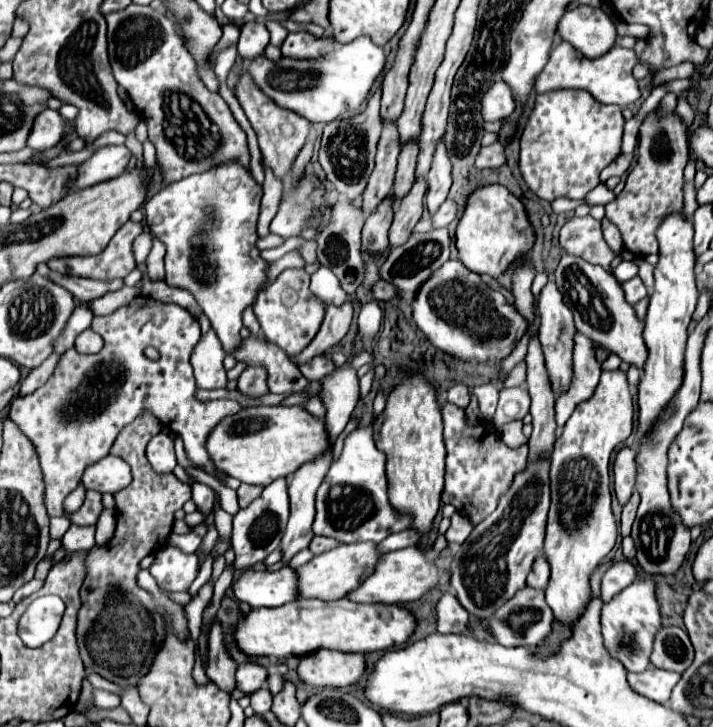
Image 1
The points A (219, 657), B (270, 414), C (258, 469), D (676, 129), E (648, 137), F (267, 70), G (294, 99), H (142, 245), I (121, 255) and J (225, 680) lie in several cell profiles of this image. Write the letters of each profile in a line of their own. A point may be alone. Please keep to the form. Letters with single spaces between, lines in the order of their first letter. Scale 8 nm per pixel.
A J
B C
D E
F G
H
I

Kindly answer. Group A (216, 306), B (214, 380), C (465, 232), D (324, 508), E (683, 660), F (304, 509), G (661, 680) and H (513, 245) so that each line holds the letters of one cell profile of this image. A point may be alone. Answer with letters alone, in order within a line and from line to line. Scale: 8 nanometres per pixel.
A
B
C H
D
E
F
G

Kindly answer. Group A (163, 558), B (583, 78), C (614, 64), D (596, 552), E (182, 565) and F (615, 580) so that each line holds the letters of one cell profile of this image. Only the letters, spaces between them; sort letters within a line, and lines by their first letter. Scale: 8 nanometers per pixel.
A E
B C
D
F

